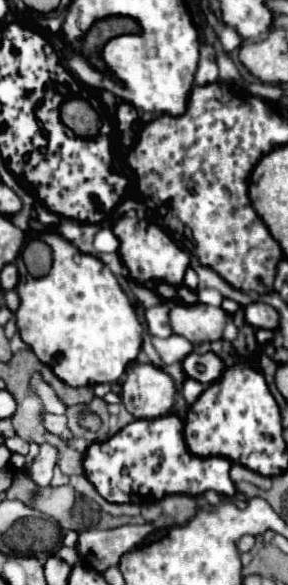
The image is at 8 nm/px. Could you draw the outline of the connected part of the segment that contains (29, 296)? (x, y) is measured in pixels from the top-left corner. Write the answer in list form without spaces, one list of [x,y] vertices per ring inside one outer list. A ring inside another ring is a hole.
[[[54,231],[42,233],[42,239],[54,249],[54,263],[48,275],[32,279],[24,273],[18,281],[16,291],[20,295],[20,307],[16,311],[16,325],[20,329],[22,341],[32,347],[42,363],[52,365],[54,373],[70,387],[92,387],[98,383],[120,381],[126,365],[136,361],[142,345],[142,325],[138,323],[126,293],[118,285],[118,279],[108,269],[108,265],[104,265],[100,259],[80,253],[72,243]]]

